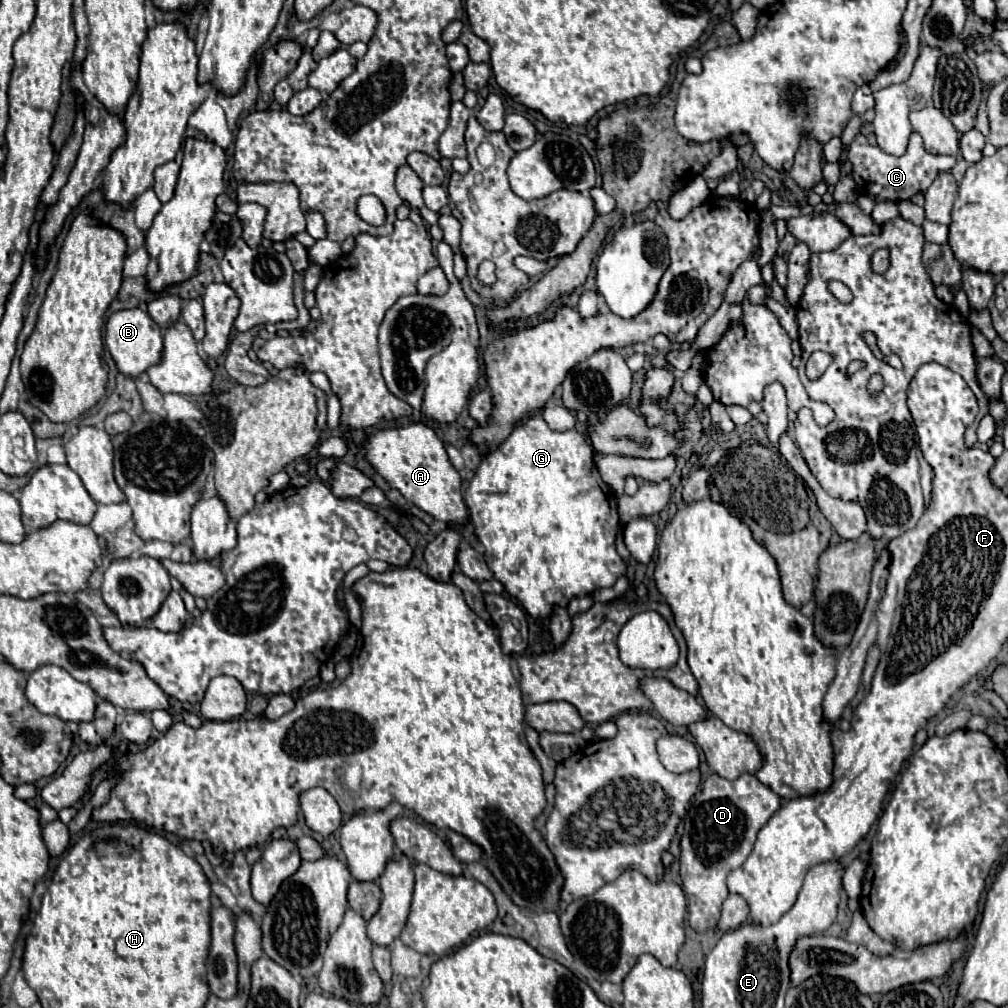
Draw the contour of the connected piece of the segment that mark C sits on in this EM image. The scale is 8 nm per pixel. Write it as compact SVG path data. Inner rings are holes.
M859 133L853 139L853 143L849 145L847 159L853 165L851 177L857 183L857 193L859 195L865 193L865 195L873 197L875 201L893 201L893 203L911 199L917 193L925 193L939 173L949 171L955 165L955 157L951 157L951 155L929 155L923 147L923 139L921 139L919 133L911 135L907 153L903 157L893 157L893 155L887 155L885 151L881 151L879 147L871 147L867 143L867 139ZM861 179L865 183L875 183L875 185L863 185Z

